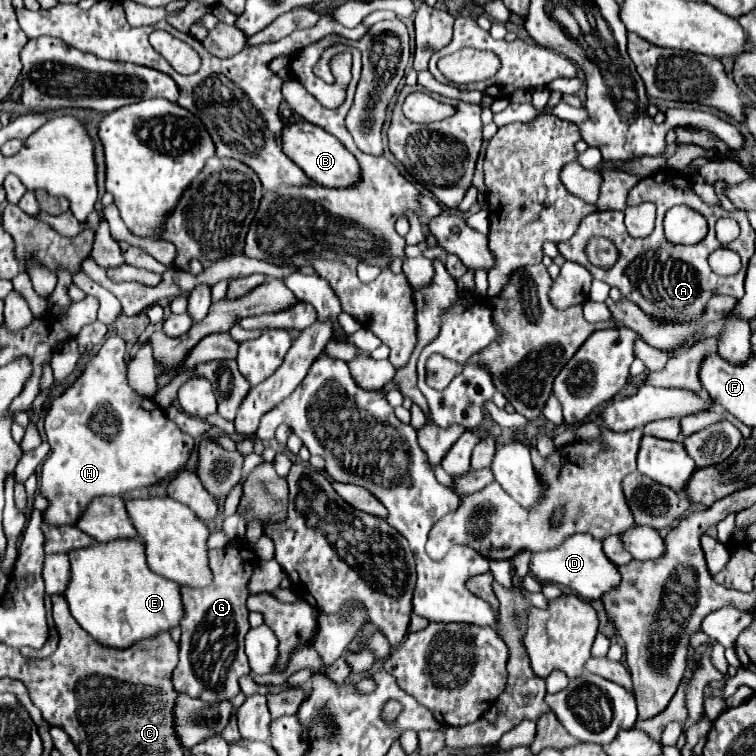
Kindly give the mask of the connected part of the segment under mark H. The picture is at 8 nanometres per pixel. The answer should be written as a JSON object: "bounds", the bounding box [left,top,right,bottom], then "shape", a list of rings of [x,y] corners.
{"bounds":[40,336,194,526],"shape":[[[118,336],[108,338],[102,344],[102,348],[94,354],[94,358],[90,358],[80,378],[60,396],[56,396],[46,410],[44,430],[52,452],[42,466],[40,494],[50,500],[50,506],[44,512],[44,522],[52,526],[74,524],[80,512],[94,496],[100,494],[118,496],[126,490],[152,486],[158,480],[164,480],[180,472],[194,448],[194,438],[184,434],[174,422],[170,422],[154,400],[136,394],[128,386],[124,352],[126,352],[126,342],[122,338]]]}

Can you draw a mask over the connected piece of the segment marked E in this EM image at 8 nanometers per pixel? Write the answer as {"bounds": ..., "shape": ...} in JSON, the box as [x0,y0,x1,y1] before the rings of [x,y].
{"bounds":[64,538,184,648],"shape":[[[118,538],[104,544],[94,542],[94,546],[68,552],[68,560],[70,560],[70,580],[64,598],[70,604],[74,620],[100,644],[126,648],[132,642],[138,642],[140,638],[154,636],[162,630],[170,630],[180,624],[184,610],[178,594],[180,592],[178,584],[148,570],[144,558],[144,544],[138,538]]]}

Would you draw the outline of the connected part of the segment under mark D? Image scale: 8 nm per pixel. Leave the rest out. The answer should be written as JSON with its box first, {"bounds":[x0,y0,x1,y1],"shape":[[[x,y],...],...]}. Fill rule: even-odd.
{"bounds":[530,534,620,600],"shape":[[[574,534],[552,550],[532,552],[530,572],[540,582],[562,584],[566,588],[572,588],[578,596],[586,600],[598,600],[606,590],[620,582],[618,568],[612,566],[612,562],[608,562],[608,558],[602,552],[602,542],[594,540],[590,534]]]}

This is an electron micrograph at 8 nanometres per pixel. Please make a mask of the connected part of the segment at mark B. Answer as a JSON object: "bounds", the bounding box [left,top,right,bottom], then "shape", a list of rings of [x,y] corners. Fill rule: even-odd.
{"bounds":[282,120,358,188],"shape":[[[302,120],[296,124],[284,124],[282,128],[282,150],[284,154],[296,162],[302,172],[316,184],[326,186],[326,188],[344,188],[350,184],[358,182],[358,162],[356,158],[328,132],[324,132],[322,128]]]}

